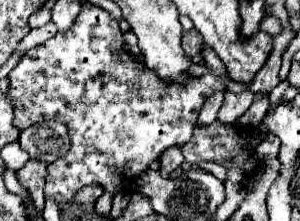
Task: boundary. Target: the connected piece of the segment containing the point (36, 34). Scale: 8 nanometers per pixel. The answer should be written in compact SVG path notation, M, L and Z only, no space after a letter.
M50 20L48 24L44 24L44 26L40 26L40 28L32 28L32 30L22 38L18 50L20 50L20 52L26 52L26 50L30 50L30 48L34 48L34 46L42 46L42 44L44 44L48 38L52 38L56 32L58 32L58 28L54 26L52 20Z

